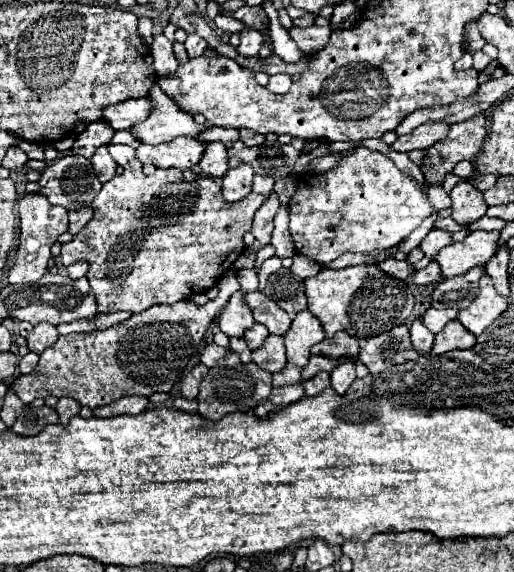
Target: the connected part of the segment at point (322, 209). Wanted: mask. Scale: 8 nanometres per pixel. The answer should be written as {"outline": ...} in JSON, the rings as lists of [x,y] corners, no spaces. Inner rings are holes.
{"outline":[[[358,147],[330,171],[302,175],[290,199],[290,235],[298,253],[326,265],[342,253],[370,253],[404,241],[426,217],[448,209],[450,195],[432,183],[416,183],[386,155]]]}

